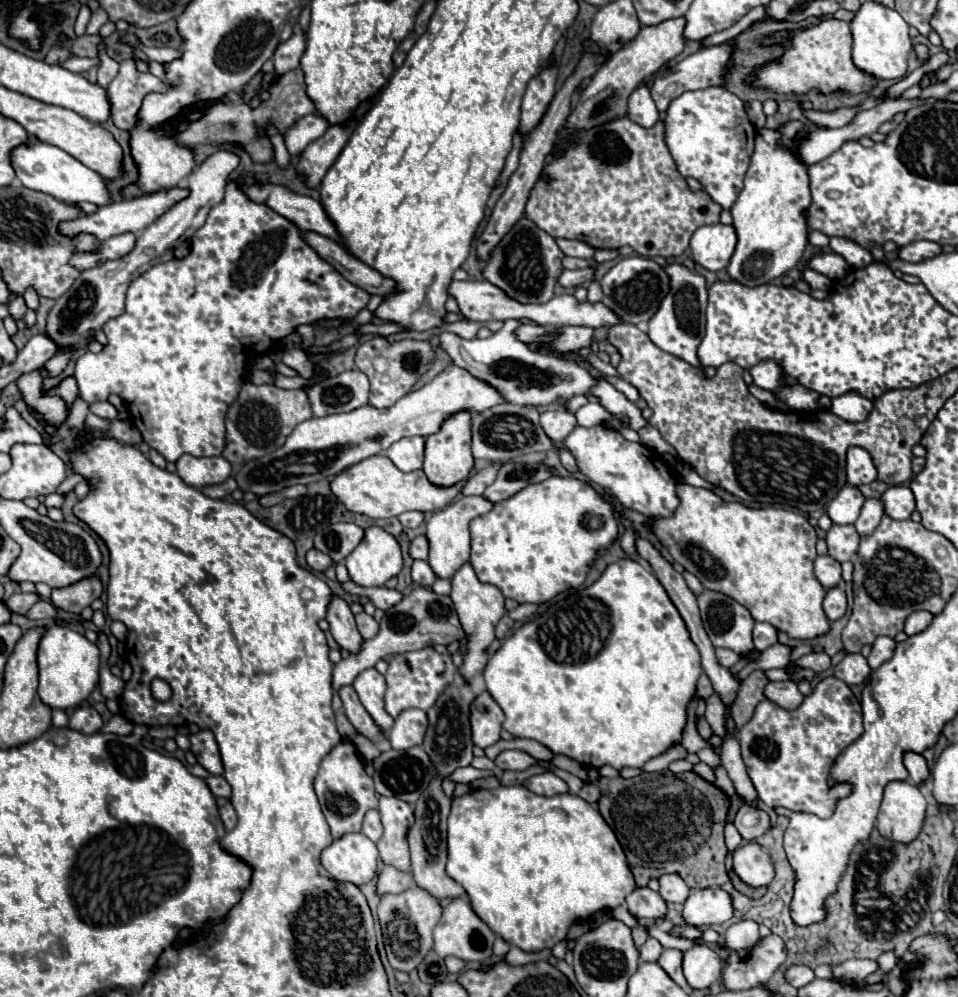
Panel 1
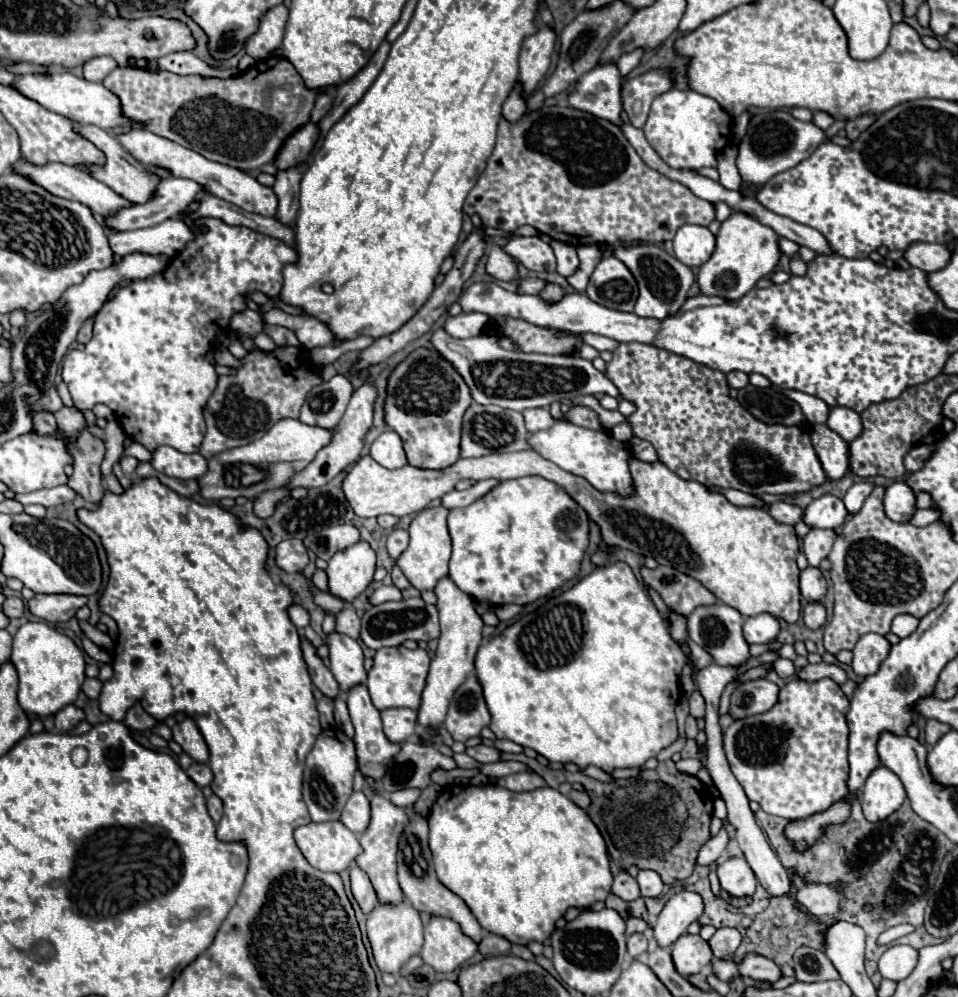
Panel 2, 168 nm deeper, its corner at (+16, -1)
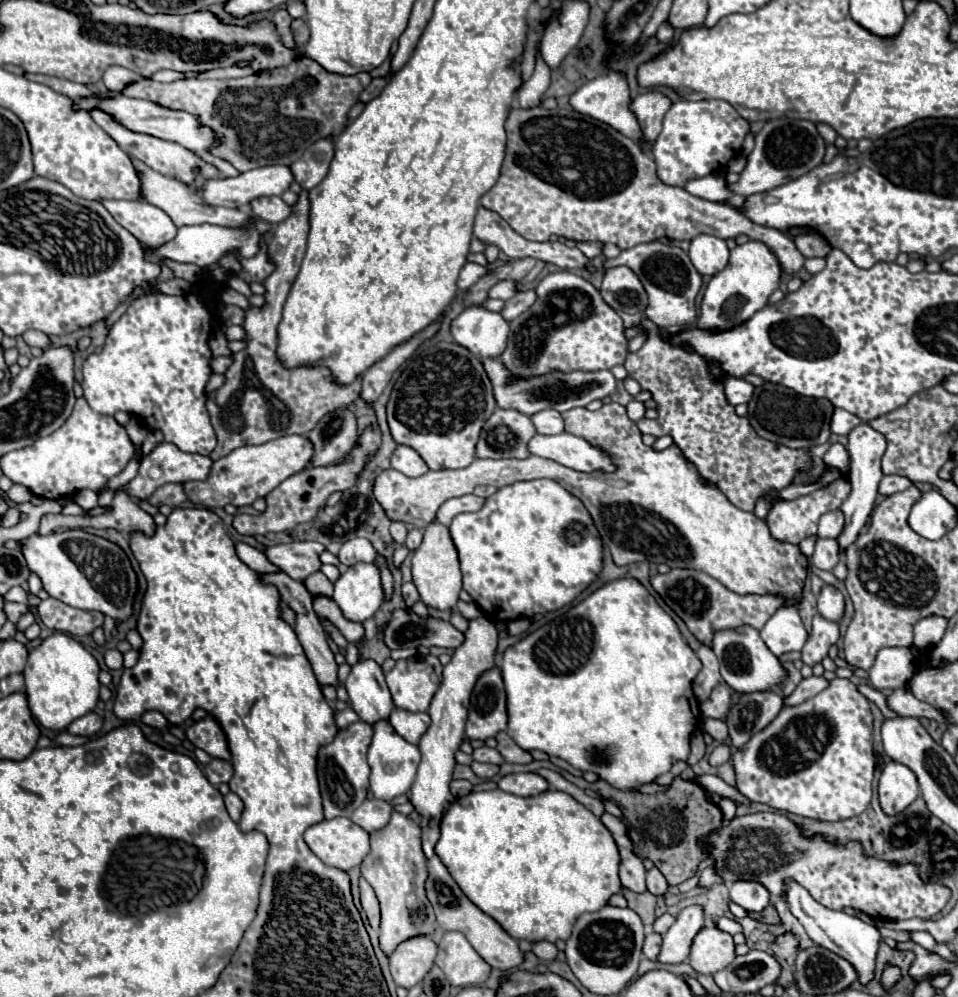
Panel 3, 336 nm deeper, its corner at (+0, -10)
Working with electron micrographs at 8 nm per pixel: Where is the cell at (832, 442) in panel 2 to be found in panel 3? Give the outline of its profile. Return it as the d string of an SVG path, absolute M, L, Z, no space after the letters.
M832 444L830 446L830 450L824 454L824 464L826 466L834 466L834 468L838 468L840 472L848 472L850 470L850 454L848 454L848 450L842 446L842 444Z

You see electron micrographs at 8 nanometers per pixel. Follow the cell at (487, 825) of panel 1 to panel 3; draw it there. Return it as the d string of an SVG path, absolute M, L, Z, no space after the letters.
M500 788L494 790L482 790L482 792L470 792L462 798L458 798L448 812L444 814L444 818L440 820L440 840L436 842L434 852L438 854L438 858L444 862L444 866L448 868L448 872L452 874L452 878L456 880L456 884L462 888L462 892L488 916L492 916L496 922L502 924L502 928L516 940L530 940L530 942L538 942L538 940L566 940L568 934L572 934L572 926L574 920L584 914L584 912L596 912L602 910L612 894L622 892L620 886L620 878L618 878L618 864L620 864L620 856L618 856L618 848L616 842L612 838L612 834L608 832L608 828L600 822L600 818L596 818L588 808L584 808L580 802L576 802L570 794L548 788L546 792L538 794L538 796L514 796L508 794Z

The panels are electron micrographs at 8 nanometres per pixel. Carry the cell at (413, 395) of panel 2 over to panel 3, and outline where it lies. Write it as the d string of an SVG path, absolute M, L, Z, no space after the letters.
M456 342L422 348L394 382L386 404L394 442L414 448L430 470L468 466L474 460L480 430L494 410L494 390L482 360Z

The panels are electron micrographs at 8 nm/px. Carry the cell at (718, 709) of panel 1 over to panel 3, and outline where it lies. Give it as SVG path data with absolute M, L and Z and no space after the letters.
M720 682L712 694L708 696L706 702L702 702L702 716L708 716L708 718L724 718L726 712L730 708L730 688Z

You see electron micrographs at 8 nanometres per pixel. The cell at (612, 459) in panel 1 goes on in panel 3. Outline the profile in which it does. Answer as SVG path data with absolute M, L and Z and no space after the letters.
M568 432L554 434L554 436L542 436L536 434L528 442L528 450L536 456L556 460L572 470L580 472L592 472L594 468L600 468L604 472L612 472L612 460L602 452L596 450L594 446L588 446L582 438L576 438Z

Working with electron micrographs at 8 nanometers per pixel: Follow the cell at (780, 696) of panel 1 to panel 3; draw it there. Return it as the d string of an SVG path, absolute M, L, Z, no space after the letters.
M776 692L742 694L724 718L728 724L730 740L736 748L744 746L752 734L764 730L772 718L782 710L782 696Z

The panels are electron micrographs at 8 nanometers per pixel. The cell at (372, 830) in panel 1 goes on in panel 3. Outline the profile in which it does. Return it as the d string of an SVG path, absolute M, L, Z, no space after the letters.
M364 800L354 812L352 812L352 822L362 826L366 832L376 832L380 826L388 824L388 818L392 814L392 806L384 800Z

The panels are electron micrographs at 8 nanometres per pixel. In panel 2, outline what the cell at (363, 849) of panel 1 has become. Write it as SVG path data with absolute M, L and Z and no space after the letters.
M340 821L302 825L294 839L306 861L324 873L342 873L362 853L358 837Z

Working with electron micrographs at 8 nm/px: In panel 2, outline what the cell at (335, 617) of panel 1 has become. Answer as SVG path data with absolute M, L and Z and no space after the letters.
M334 631L326 637L326 645L330 649L330 671L334 673L342 691L366 681L366 671L362 665L364 655L358 641Z

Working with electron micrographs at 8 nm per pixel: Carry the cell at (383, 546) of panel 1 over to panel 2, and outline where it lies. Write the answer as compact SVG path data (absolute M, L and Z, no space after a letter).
M366 541L336 553L328 561L328 587L334 597L352 603L354 597L366 591L376 571L376 553Z

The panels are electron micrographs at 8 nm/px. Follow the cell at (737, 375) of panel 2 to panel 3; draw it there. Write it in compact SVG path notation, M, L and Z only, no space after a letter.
M728 376L728 378L724 380L724 394L726 394L726 400L728 400L732 406L746 404L748 398L752 396L752 390L754 390L754 386L748 384L748 382L742 380L742 378L732 378L732 376Z

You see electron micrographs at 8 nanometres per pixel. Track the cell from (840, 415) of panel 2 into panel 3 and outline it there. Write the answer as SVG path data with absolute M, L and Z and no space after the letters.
M862 422L860 426L856 426L848 434L848 452L850 452L850 472L848 472L848 478L850 478L850 484L852 484L852 492L850 492L850 496L840 506L840 510L842 510L844 518L846 518L844 530L836 538L838 546L840 546L840 552L844 552L858 538L860 530L868 522L868 516L870 516L870 512L874 508L874 502L876 502L876 496L878 496L878 482L884 476L882 468L880 468L880 458L882 458L884 450L886 450L886 438L884 438L884 434L880 434L878 430L874 430L866 422Z

